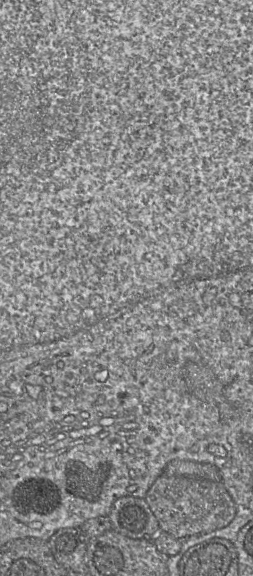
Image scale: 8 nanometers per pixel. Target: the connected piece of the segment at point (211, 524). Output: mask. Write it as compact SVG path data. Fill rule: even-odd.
M162 474L146 494L145 501L155 515L161 531L184 544L191 538L227 527L236 516L236 504L224 483L189 476Z

